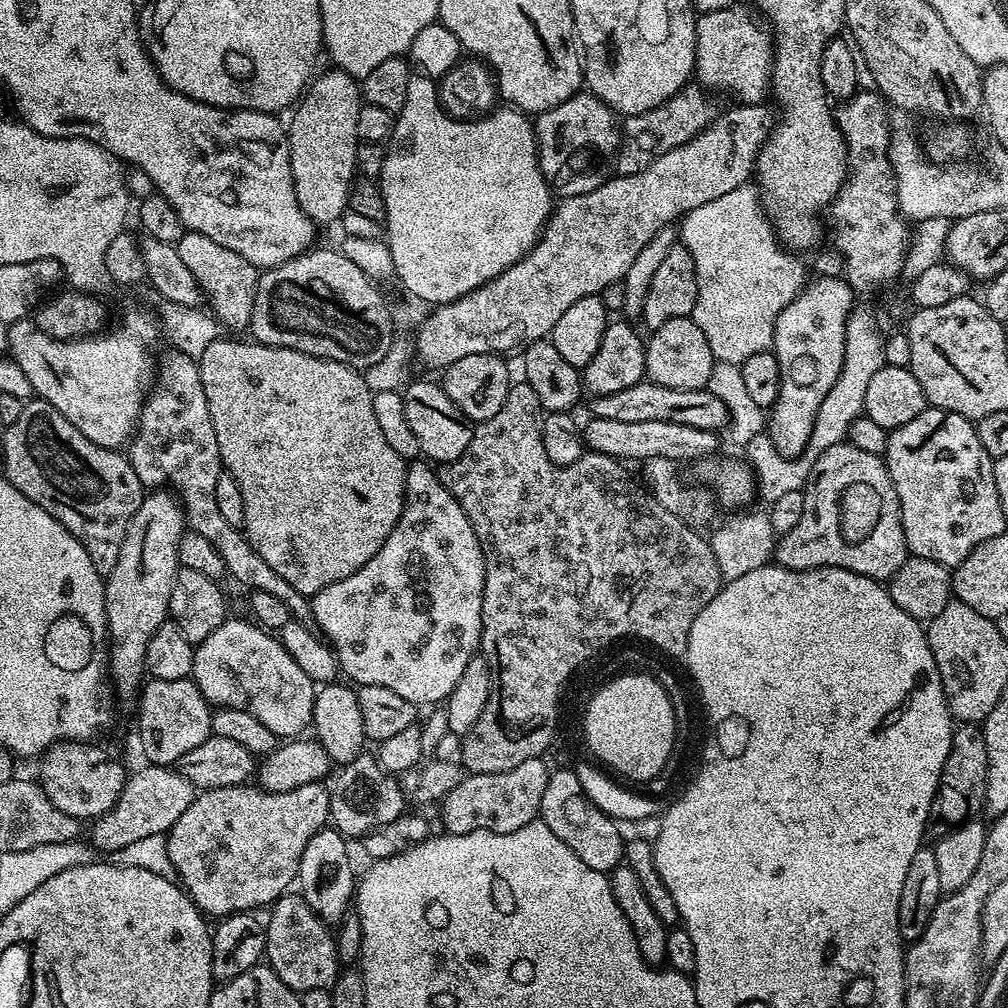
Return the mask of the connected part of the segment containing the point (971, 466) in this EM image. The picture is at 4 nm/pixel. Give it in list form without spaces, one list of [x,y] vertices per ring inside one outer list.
[[[925,407],[918,418],[910,418],[910,422],[901,428],[889,431],[886,463],[898,494],[904,537],[911,555],[958,566],[982,542],[1006,531],[1006,518],[994,486],[993,459],[982,446],[973,421],[962,414],[943,412],[940,408]]]

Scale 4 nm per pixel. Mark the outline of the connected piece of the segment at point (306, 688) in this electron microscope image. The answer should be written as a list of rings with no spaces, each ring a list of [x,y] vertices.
[[[225,619],[224,624],[218,626],[214,634],[210,634],[210,638],[195,645],[191,679],[200,687],[209,705],[254,714],[254,718],[258,718],[258,722],[262,722],[262,726],[266,726],[266,730],[270,730],[277,738],[299,737],[303,733],[300,731],[312,723],[317,693],[314,681],[308,677],[306,670],[302,670],[302,666],[298,666],[298,662],[294,662],[294,658],[290,658],[288,651],[271,631],[252,622],[247,624],[244,620],[232,619]]]

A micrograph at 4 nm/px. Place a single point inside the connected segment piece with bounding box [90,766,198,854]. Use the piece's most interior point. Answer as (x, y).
(154, 797)

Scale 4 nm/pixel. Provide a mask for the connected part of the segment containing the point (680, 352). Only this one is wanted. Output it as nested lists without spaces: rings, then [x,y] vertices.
[[[686,316],[670,318],[651,335],[647,337],[644,350],[644,370],[651,383],[671,388],[703,388],[709,383],[714,357],[706,334],[702,334],[695,320]]]

